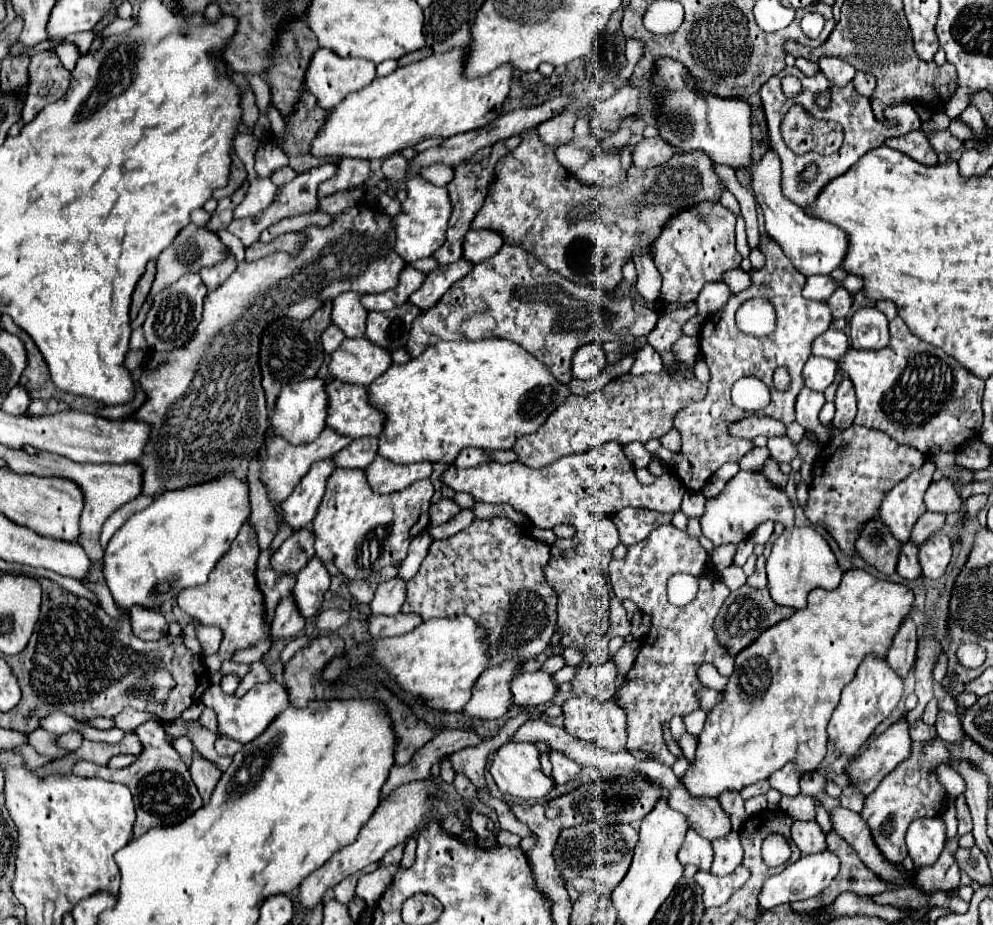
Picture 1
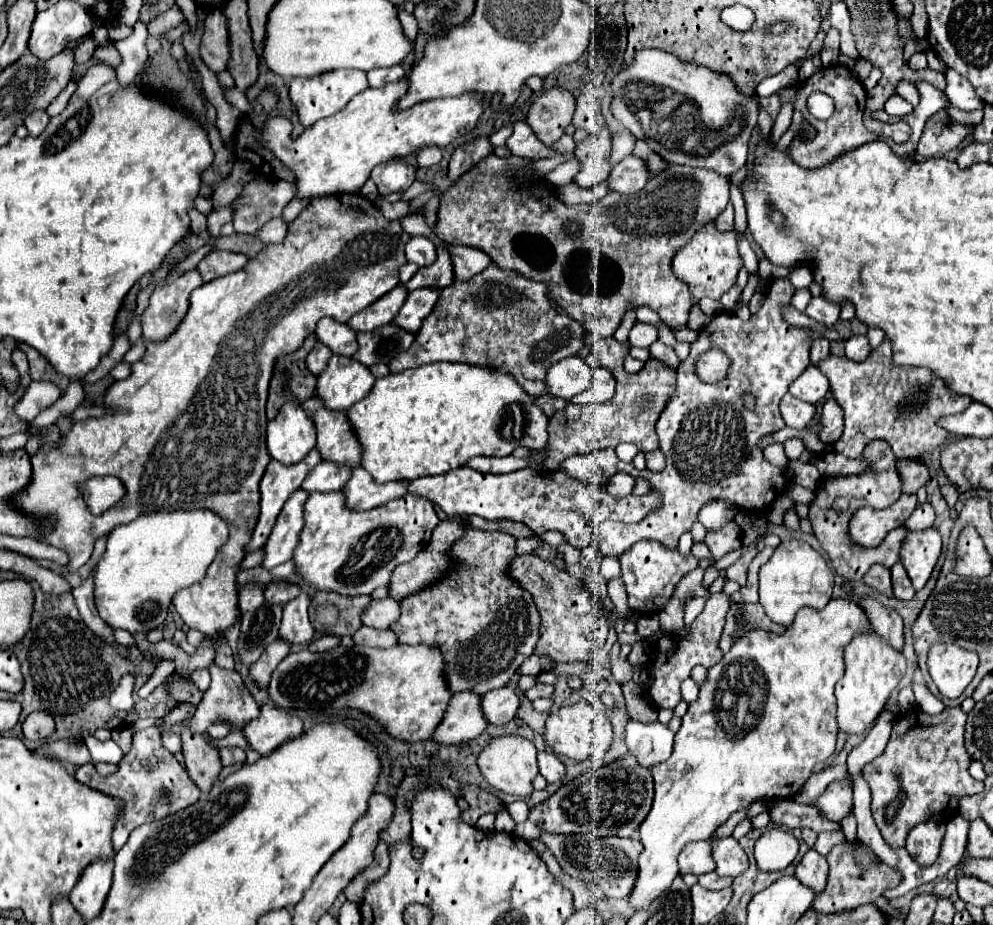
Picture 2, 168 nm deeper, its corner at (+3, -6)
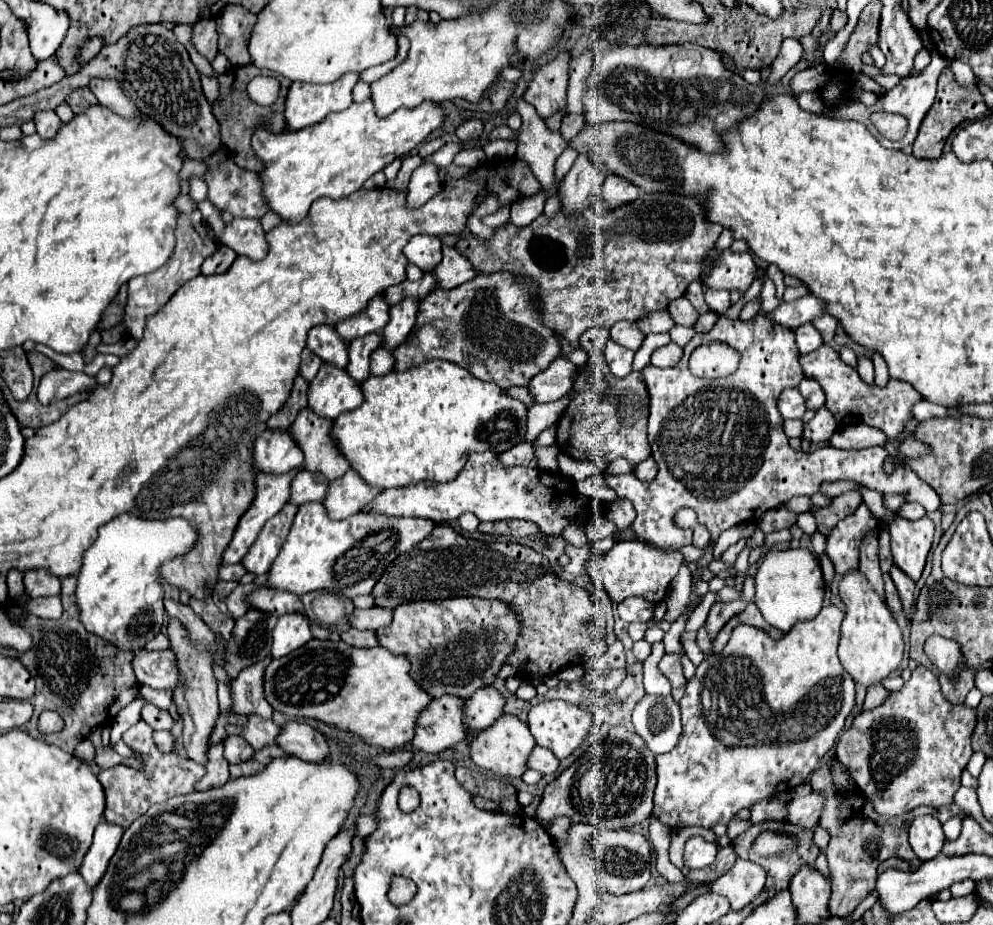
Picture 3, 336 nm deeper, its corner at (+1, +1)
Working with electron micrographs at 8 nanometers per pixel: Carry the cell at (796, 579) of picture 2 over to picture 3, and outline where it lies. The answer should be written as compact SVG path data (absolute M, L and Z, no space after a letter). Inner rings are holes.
M788 549L768 553L754 577L756 595L754 603L760 609L764 621L782 633L788 633L800 621L812 621L822 609L824 579L816 557L808 549Z

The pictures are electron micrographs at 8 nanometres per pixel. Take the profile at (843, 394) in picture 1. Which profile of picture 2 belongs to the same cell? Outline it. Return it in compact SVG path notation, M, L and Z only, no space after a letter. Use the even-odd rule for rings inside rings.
M830 398L826 400L820 416L822 416L822 432L818 438L824 444L834 444L842 436L842 430L844 430L844 410L834 398Z

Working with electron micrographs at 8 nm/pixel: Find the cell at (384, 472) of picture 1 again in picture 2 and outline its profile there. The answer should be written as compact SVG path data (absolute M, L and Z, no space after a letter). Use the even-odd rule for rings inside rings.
M358 466L344 486L346 506L352 510L372 510L388 500L404 496L408 484L408 480L378 484L362 466Z

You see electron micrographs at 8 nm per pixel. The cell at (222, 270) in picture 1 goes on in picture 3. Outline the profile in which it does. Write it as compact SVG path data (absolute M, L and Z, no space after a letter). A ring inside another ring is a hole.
M218 247L218 251L214 255L210 255L204 263L202 263L202 273L212 275L212 273L226 273L226 269L230 269L230 265L234 263L236 255L234 251L230 251L228 247Z

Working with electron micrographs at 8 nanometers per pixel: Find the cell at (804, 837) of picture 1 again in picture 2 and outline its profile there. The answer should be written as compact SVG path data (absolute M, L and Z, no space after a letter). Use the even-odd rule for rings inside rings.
M810 848L802 856L802 860L798 862L796 876L806 886L812 886L816 890L816 894L818 894L826 886L826 876L828 876L828 862L826 862L826 858L822 854L818 854L816 848Z

